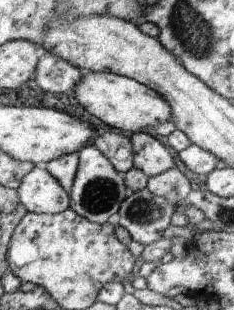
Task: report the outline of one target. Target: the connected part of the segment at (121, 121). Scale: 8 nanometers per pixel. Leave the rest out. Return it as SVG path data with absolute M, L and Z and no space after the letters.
M84 72L85 78L81 78L79 83L75 85L75 96L77 101L87 109L91 115L95 115L97 119L101 119L103 123L121 131L131 131L132 134L141 130L148 130L151 125L156 127L159 123L168 121L171 116L171 107L153 88L143 85L136 79L120 76L111 72Z

